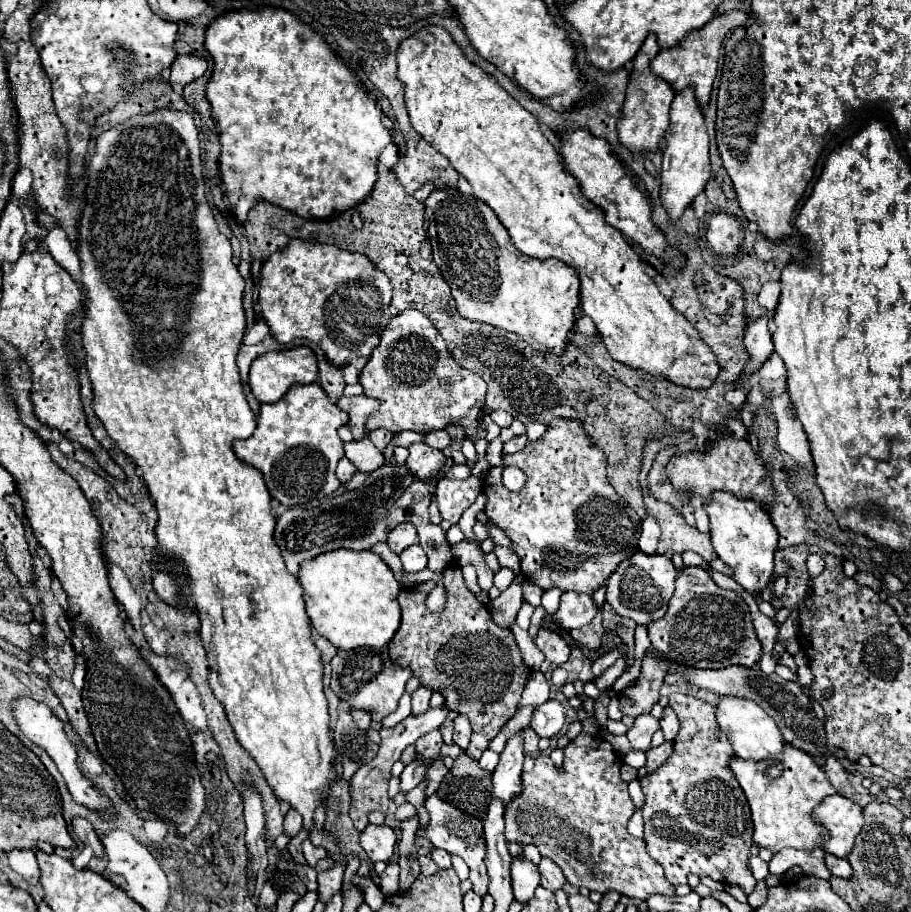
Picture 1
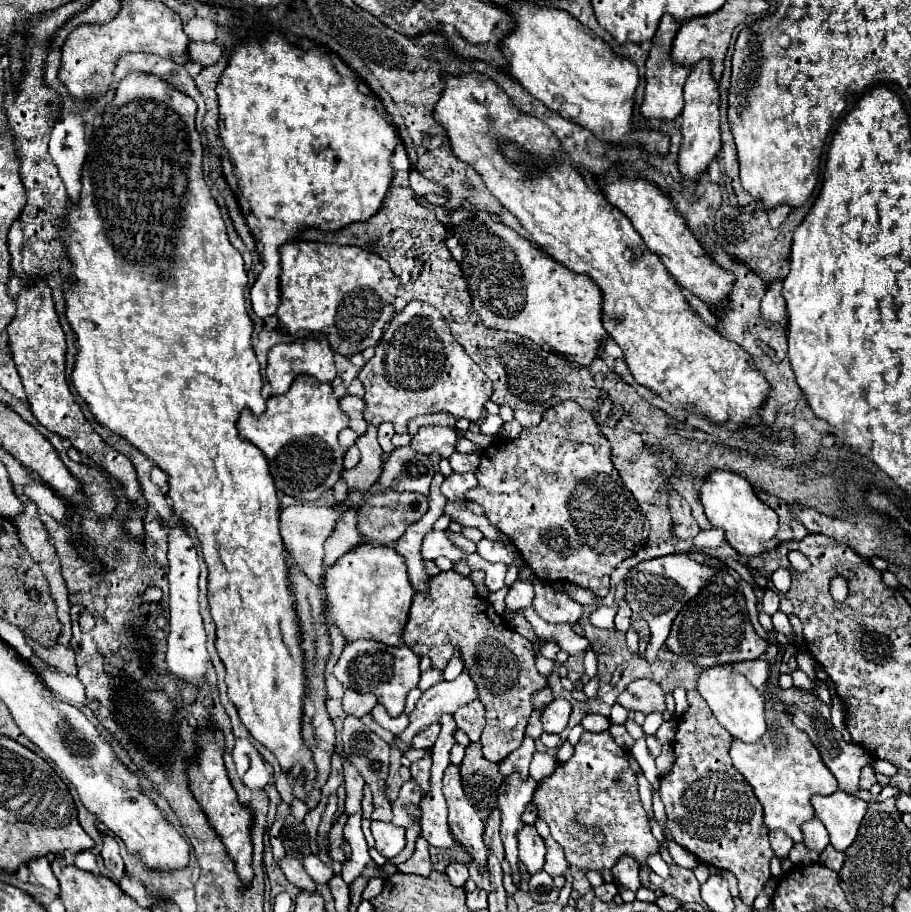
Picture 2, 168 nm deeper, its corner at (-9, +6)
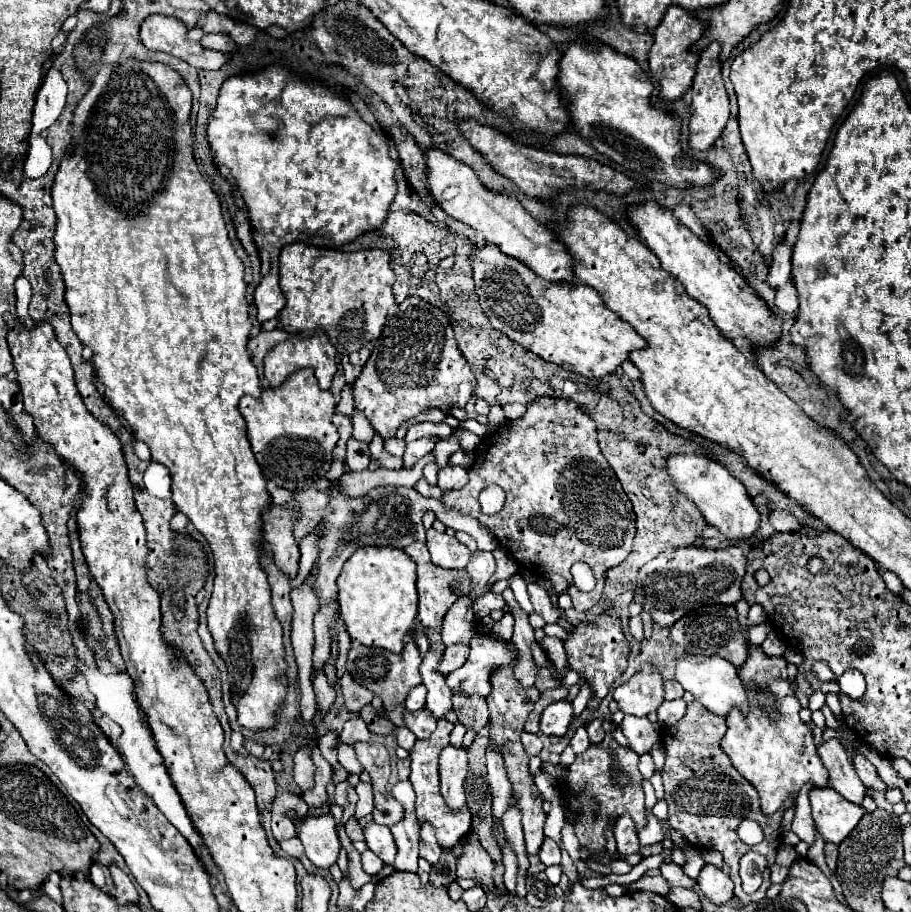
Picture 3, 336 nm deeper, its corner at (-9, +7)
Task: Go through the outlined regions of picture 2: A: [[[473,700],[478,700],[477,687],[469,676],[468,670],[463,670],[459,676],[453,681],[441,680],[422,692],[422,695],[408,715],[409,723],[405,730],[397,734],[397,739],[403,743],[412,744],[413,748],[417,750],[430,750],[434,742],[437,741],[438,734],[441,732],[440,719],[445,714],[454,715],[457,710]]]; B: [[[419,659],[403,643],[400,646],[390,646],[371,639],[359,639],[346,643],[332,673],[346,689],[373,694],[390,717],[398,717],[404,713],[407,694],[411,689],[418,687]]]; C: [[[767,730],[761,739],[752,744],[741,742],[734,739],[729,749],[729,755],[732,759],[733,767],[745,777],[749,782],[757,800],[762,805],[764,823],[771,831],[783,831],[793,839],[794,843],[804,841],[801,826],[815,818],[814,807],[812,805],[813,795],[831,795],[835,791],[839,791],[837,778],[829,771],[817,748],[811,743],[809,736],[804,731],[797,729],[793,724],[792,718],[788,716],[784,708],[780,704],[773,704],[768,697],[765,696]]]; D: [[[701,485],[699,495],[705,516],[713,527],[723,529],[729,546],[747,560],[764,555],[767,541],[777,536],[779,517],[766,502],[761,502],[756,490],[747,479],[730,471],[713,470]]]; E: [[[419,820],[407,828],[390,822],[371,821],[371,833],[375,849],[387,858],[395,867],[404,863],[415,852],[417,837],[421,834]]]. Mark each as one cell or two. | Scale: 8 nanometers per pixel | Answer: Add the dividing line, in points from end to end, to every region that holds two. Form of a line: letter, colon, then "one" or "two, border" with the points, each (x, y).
A: two, border (439, 723), (429, 724), (422, 729), (411, 740), (412, 743)
B: one
C: one
D: one
E: two, border (406, 828), (404, 832), (404, 847), (395, 856), (387, 860)

